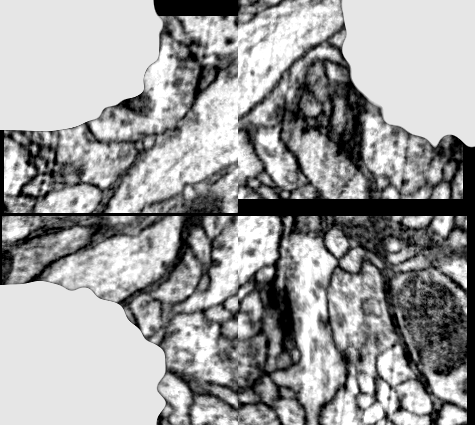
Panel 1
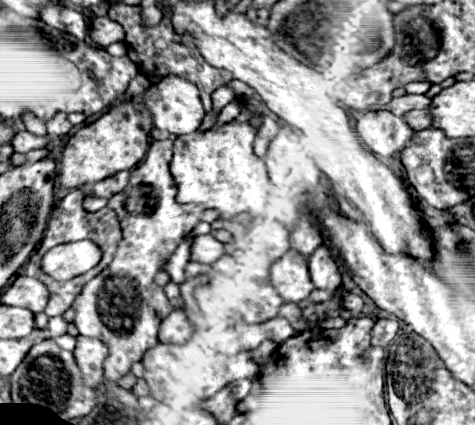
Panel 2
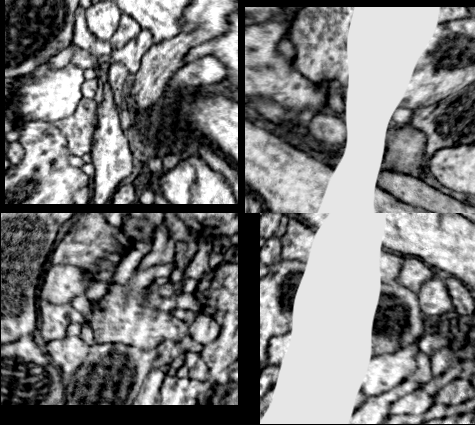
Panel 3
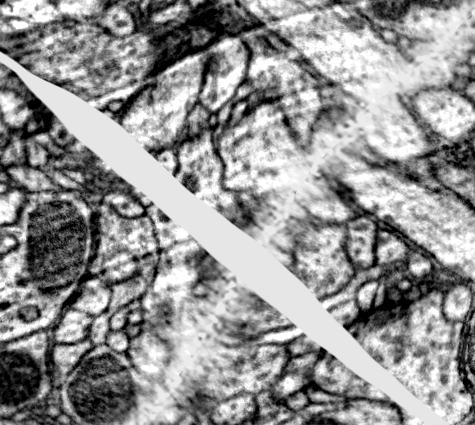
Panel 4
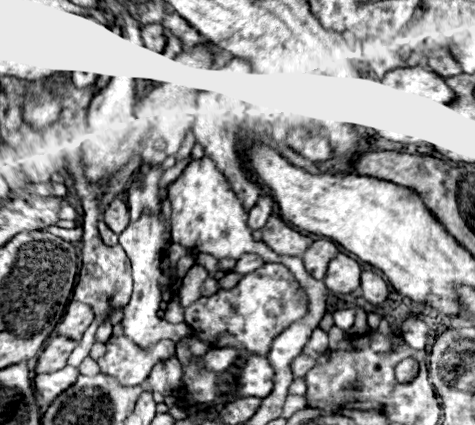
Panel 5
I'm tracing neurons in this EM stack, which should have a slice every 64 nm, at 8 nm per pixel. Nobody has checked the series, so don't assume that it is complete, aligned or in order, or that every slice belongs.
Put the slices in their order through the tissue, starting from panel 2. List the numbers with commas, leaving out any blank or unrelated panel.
2, 4, 1, 5, 3

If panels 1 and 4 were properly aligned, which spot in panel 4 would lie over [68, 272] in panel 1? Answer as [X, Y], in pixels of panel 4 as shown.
[441, 203]

